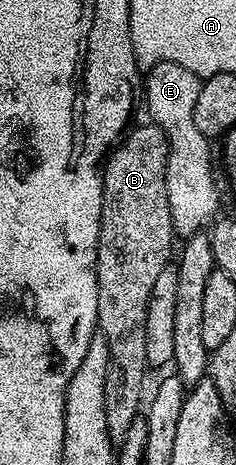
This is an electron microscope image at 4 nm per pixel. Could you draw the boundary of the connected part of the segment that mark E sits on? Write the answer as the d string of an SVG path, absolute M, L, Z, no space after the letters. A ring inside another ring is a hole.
M161 62L149 67L146 74L146 110L150 113L149 121L158 126L168 140L168 160L166 161L166 195L168 196L168 212L172 212L172 228L179 239L191 238L194 234L205 231L215 221L218 210L220 192L216 184L212 184L212 172L216 162L210 159L211 139L196 128L196 120L192 120L192 112L196 112L196 96L200 96L203 79L196 72L188 72L180 64Z

